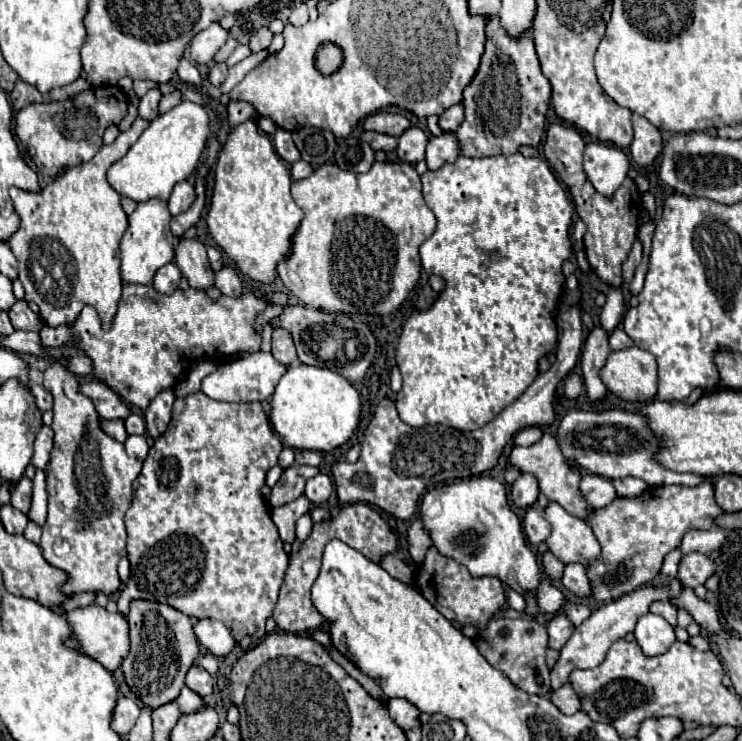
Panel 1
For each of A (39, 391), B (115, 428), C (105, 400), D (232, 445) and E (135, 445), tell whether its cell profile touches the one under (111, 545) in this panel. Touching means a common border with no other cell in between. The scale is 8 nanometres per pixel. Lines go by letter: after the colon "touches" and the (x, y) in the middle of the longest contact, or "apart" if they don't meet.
A: touches (51, 395)
B: touches (107, 434)
C: touches (89, 398)
D: touches (127, 510)
E: touches (129, 454)

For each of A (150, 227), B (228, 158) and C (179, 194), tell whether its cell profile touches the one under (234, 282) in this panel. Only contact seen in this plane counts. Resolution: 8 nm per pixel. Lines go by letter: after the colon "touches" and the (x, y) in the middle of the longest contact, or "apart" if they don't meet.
A: apart
B: touches (236, 268)
C: apart

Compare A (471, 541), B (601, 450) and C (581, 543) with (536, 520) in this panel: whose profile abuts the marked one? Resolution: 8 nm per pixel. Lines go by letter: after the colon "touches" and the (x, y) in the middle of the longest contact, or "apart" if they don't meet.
A: touches (524, 533)
B: apart
C: touches (547, 523)

